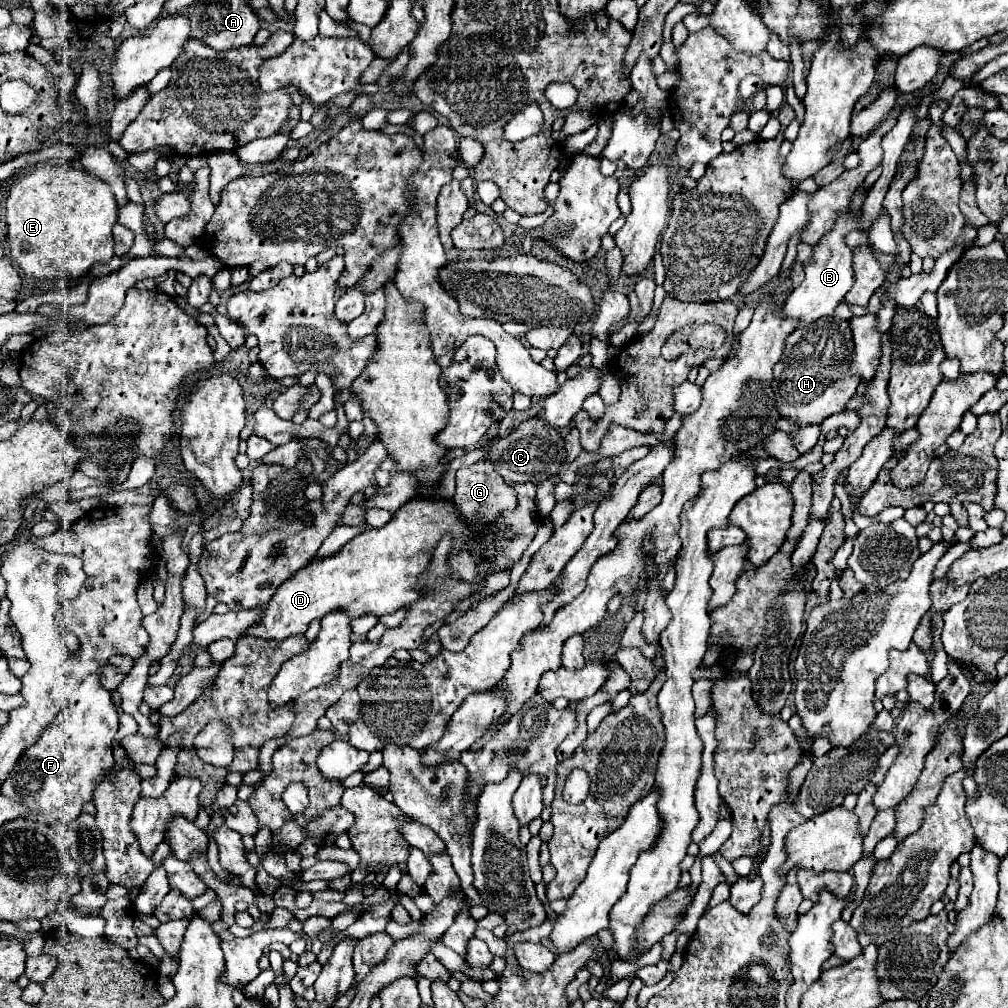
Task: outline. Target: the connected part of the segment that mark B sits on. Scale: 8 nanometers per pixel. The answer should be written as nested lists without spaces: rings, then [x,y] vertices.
[[[851,204],[841,210],[835,218],[835,224],[825,236],[813,246],[811,264],[805,268],[805,280],[789,294],[789,300],[785,304],[785,316],[787,318],[799,318],[799,328],[815,322],[817,318],[831,316],[835,306],[843,302],[843,296],[853,286],[853,250],[845,244],[845,236],[853,230],[861,230],[861,218],[863,210],[853,210]]]

